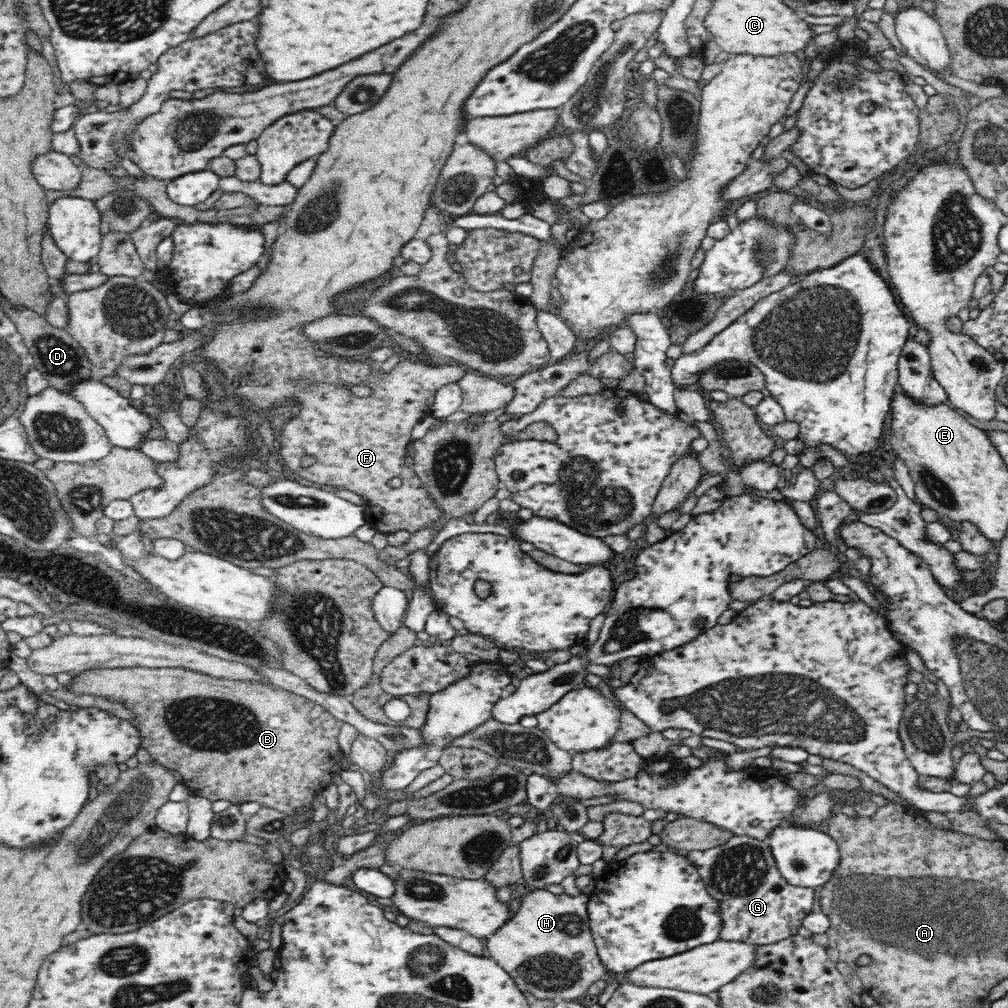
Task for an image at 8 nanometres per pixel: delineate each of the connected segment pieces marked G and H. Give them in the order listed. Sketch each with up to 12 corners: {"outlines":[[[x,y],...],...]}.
{"outlines":[[[767,839],[691,850],[722,940],[798,935],[814,888],[783,877]],[[530,891],[486,954],[540,1000],[608,974],[591,897]]]}

